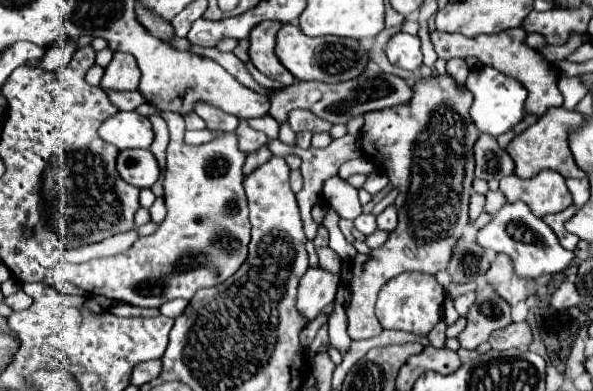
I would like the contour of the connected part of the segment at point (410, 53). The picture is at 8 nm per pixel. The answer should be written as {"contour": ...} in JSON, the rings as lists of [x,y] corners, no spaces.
{"contour":[[[397,32],[387,42],[385,54],[393,66],[399,66],[403,70],[415,70],[421,66],[421,60],[423,60],[419,38],[405,32]]]}

